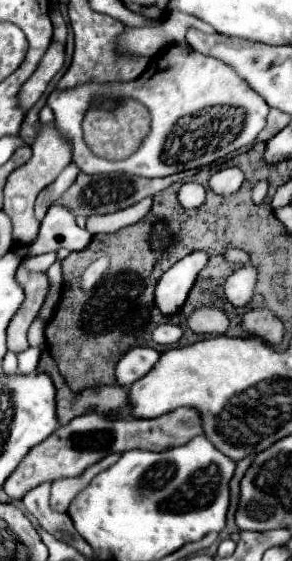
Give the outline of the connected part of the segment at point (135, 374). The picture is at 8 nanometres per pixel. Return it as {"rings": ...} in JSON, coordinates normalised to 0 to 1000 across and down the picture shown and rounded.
{"rings":[[[469,617],[449,620],[401,649],[401,684],[414,688],[449,688],[462,677],[490,674],[551,638],[551,627],[531,620],[503,620],[503,617]]]}

